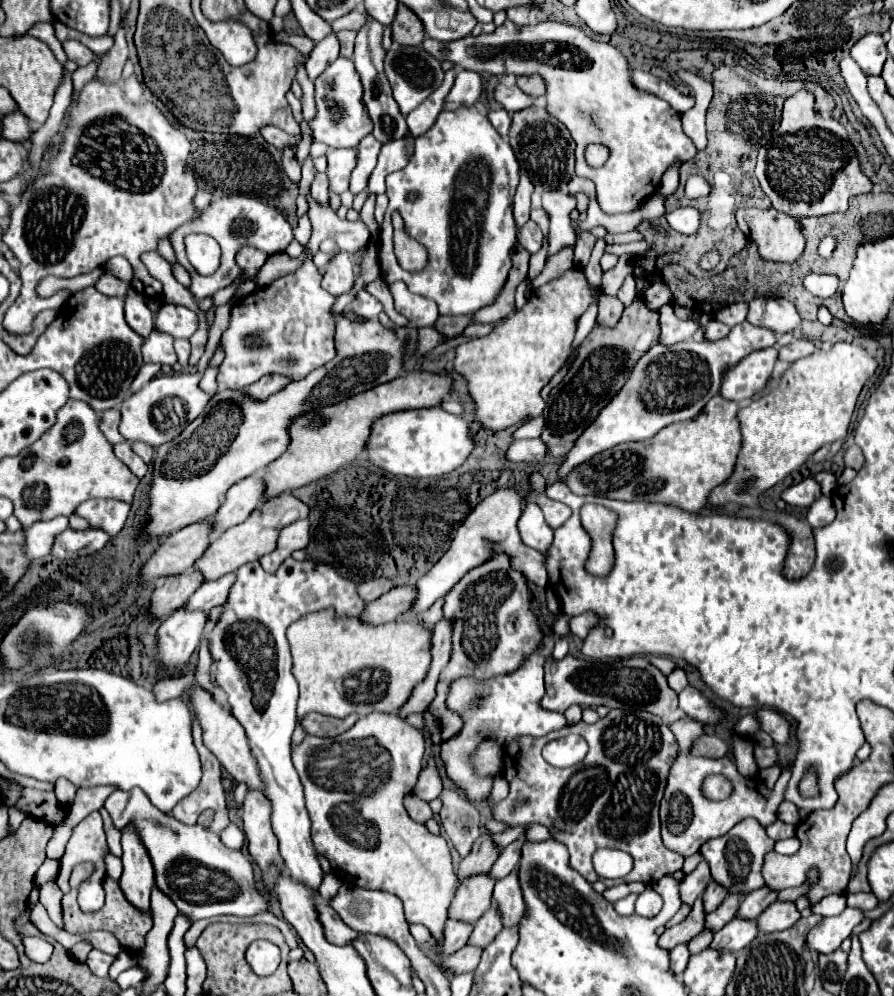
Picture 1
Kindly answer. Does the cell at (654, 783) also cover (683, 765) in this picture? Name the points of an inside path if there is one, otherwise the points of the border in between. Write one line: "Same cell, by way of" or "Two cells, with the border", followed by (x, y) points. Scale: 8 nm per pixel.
Two cells, with the border (669, 725), (669, 729), (672, 731), (677, 744), (677, 752), (675, 760), (670, 766), (664, 795), (659, 805), (662, 837)

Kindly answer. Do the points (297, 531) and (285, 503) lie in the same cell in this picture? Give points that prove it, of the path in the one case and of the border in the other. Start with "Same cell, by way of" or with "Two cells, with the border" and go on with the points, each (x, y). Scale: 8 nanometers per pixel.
Two cells, with the border (259, 561), (264, 554), (269, 554), (273, 552), (273, 549), (276, 549), (281, 529), (289, 526), (292, 522), (296, 522), (296, 520), (308, 519)

